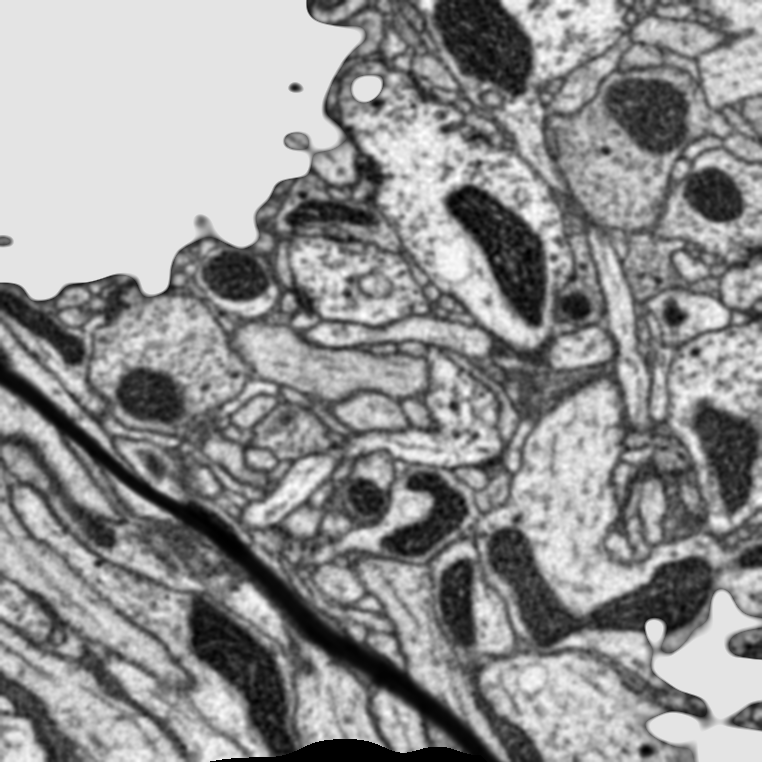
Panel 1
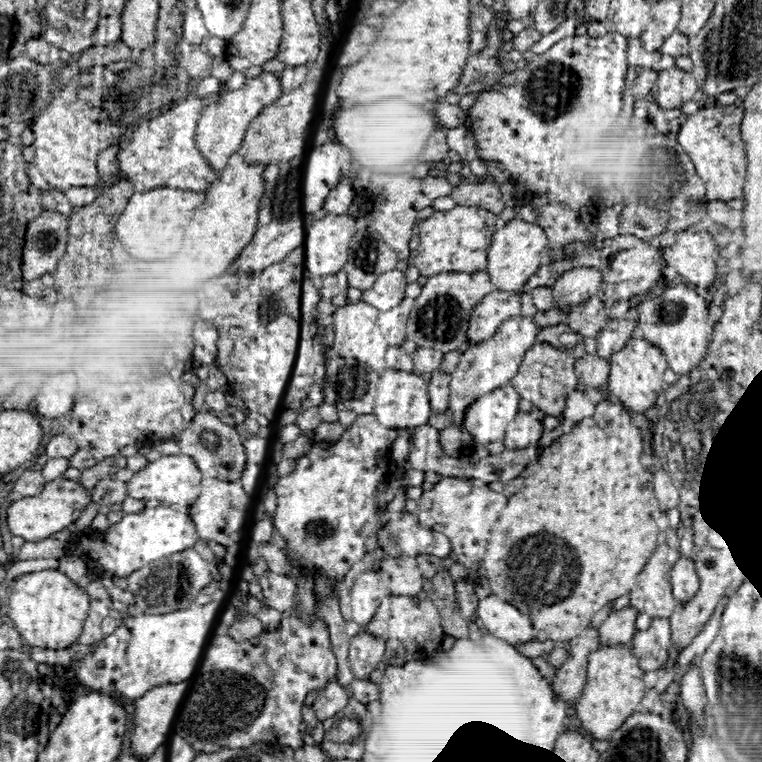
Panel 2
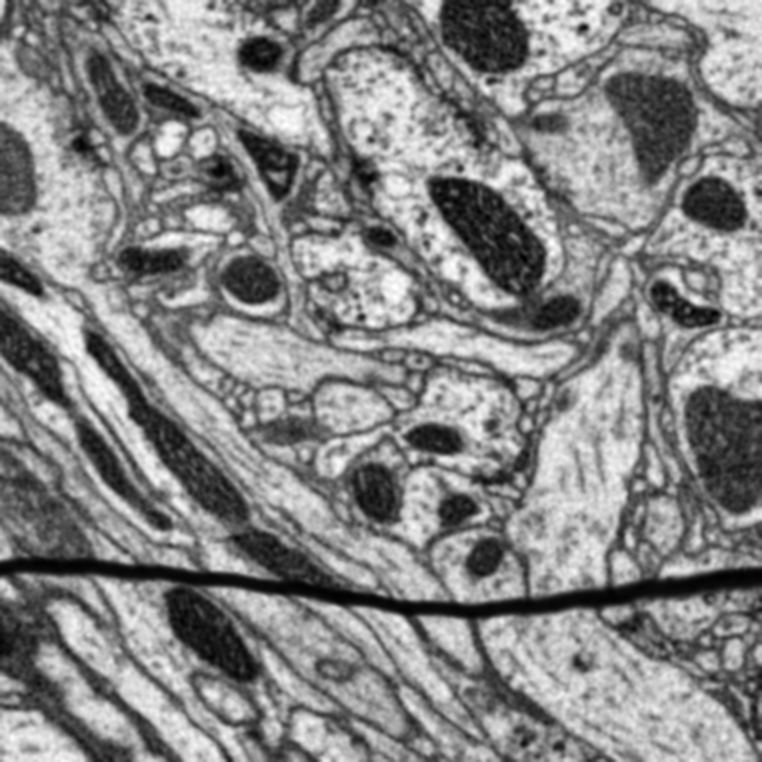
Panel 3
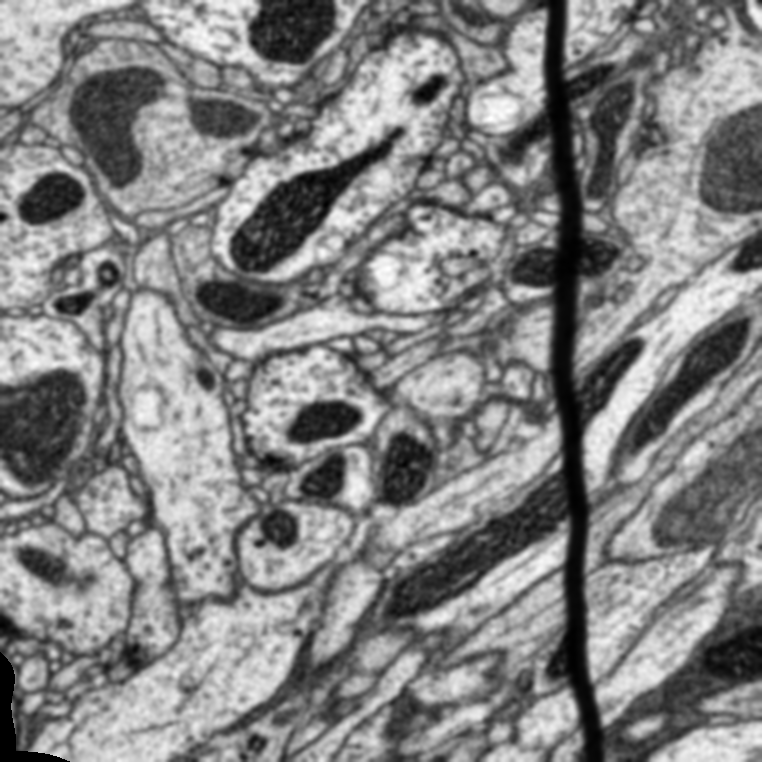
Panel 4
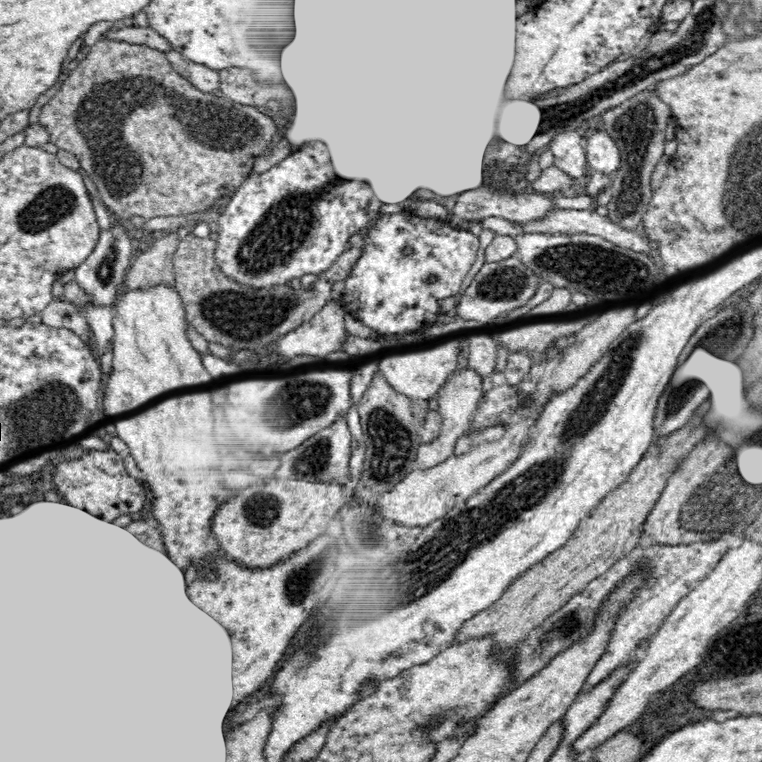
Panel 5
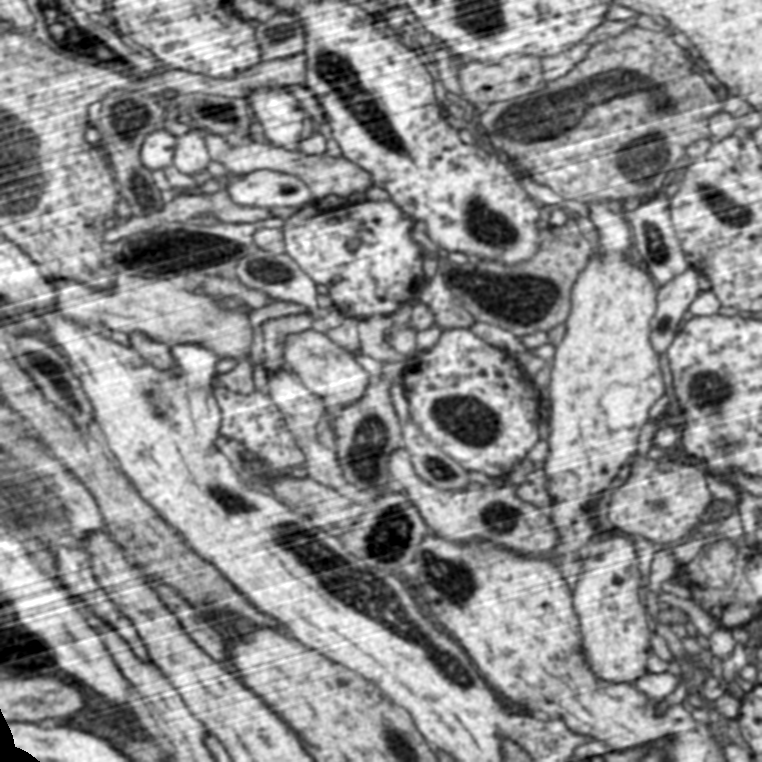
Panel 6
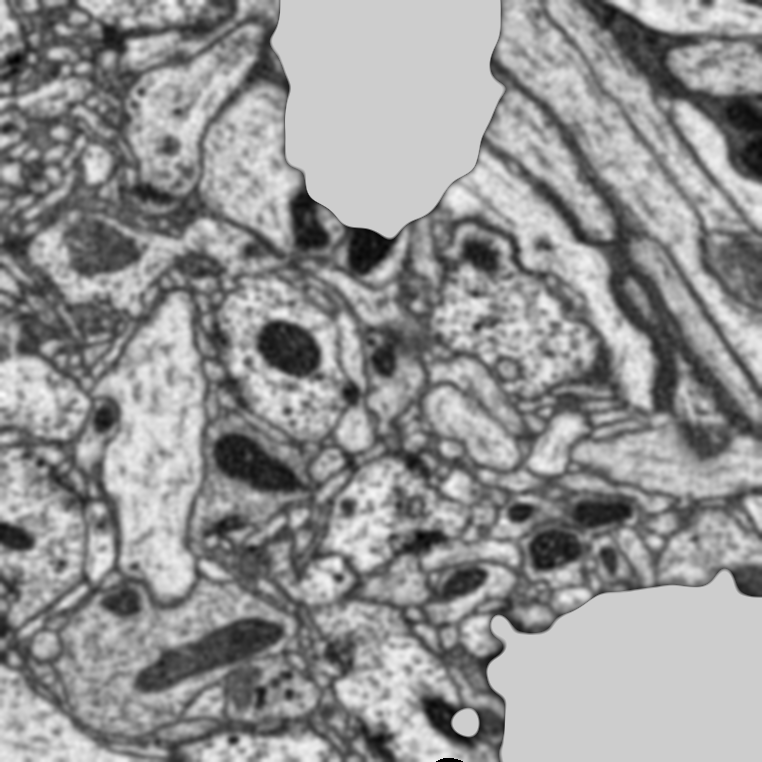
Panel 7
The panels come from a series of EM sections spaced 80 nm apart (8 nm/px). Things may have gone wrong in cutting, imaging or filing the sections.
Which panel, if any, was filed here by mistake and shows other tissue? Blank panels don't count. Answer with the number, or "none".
2

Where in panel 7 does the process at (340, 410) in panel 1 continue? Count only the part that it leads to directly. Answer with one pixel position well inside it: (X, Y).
(453, 415)

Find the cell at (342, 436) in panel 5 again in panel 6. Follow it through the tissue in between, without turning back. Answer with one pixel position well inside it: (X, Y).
(434, 466)

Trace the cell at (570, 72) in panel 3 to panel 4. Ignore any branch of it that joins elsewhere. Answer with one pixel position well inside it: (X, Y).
(203, 75)

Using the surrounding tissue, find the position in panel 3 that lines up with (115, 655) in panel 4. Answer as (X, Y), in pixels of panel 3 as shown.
(653, 628)

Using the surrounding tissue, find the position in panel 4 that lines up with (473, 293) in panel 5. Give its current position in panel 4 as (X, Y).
(502, 278)

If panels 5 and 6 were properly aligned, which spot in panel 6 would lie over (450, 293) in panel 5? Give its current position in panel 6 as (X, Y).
(315, 280)

